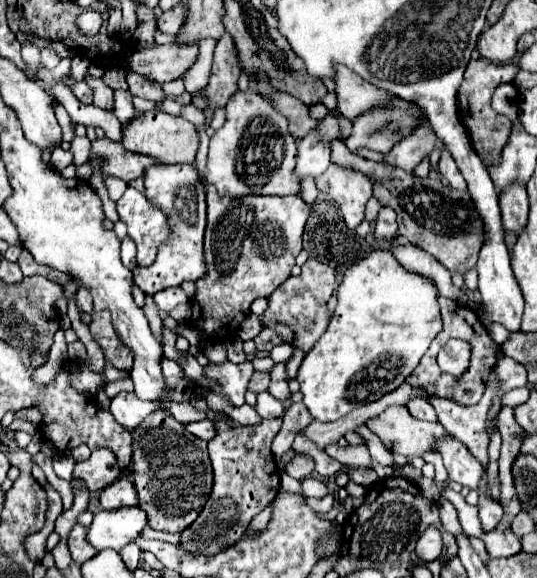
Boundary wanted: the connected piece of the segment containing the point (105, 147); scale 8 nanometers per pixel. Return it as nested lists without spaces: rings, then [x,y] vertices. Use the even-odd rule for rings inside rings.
[[[96,139],[92,143],[92,155],[102,155],[106,159],[106,165],[102,173],[114,175],[126,183],[132,179],[138,179],[144,175],[146,167],[150,165],[160,165],[158,159],[148,157],[148,155],[134,155],[132,151],[126,151],[120,143],[110,141],[110,139]]]

